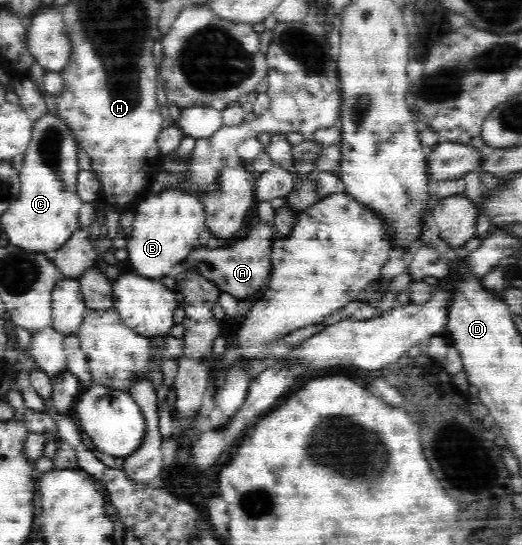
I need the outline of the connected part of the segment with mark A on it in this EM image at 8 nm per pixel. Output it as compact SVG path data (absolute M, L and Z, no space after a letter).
M261 223L252 227L245 238L238 240L233 245L217 248L195 246L180 264L183 268L196 270L222 292L238 298L251 296L257 293L269 280L270 256L275 240L274 225Z

